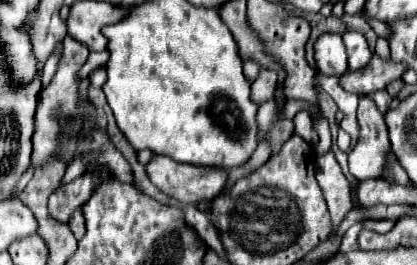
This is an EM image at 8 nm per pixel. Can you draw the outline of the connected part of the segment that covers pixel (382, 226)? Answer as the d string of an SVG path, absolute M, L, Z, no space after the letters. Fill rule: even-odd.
M364 220L364 226L368 228L368 230L374 230L374 232L380 232L380 234L384 234L384 232L390 232L392 228L394 228L394 220Z

